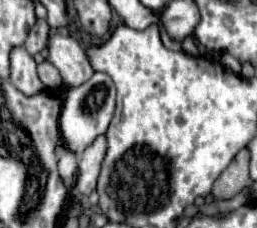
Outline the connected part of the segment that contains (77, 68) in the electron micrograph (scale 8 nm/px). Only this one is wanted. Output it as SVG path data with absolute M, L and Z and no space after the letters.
M49 36L49 52L49 62L61 72L63 86L81 86L95 72L85 50L71 36Z

